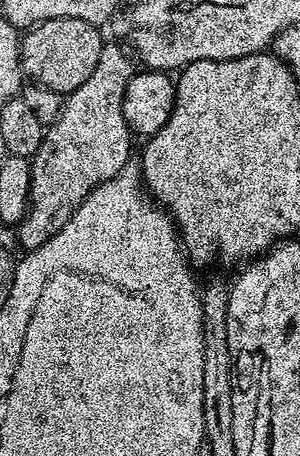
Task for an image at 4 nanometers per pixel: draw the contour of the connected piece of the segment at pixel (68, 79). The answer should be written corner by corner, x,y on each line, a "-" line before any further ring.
48,19
35,27
28,28
20,36
21,70
32,82
43,85
52,91
58,91
62,97
79,89
95,65
99,65
103,38
96,26
78,19

